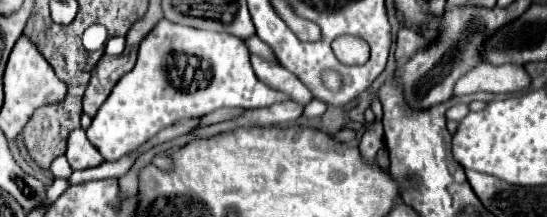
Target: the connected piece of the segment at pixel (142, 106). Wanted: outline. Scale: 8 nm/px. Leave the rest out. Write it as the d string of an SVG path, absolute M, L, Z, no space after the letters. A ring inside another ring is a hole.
M161 20L141 42L139 58L131 72L127 72L113 88L105 104L99 108L91 126L87 128L89 142L101 152L107 162L119 160L125 154L131 154L147 140L151 140L159 130L175 124L185 118L201 118L217 108L255 108L255 106L273 106L279 102L287 102L287 94L277 92L263 84L251 64L249 50L245 42L233 34L213 32L213 30L197 30L183 24L173 24L169 20ZM169 66L175 66L175 86L169 82Z

